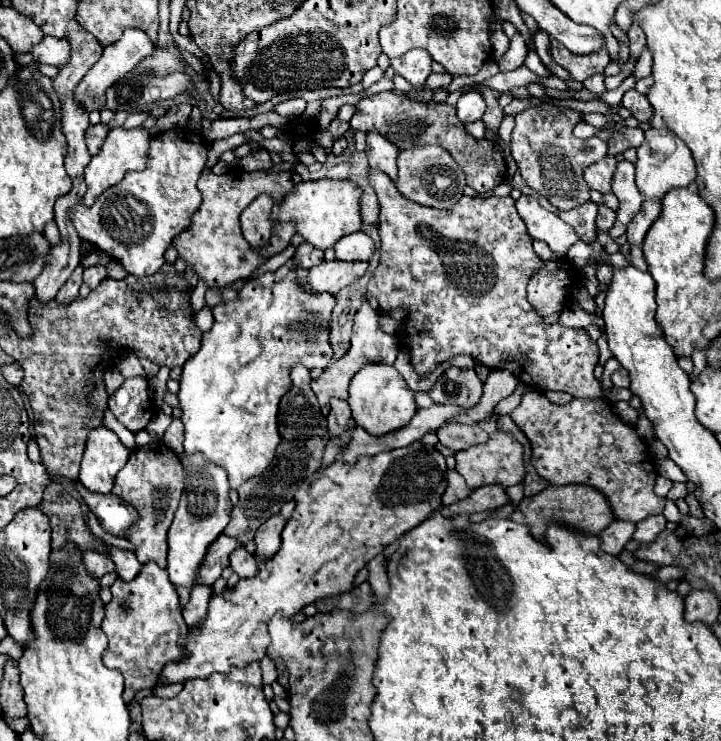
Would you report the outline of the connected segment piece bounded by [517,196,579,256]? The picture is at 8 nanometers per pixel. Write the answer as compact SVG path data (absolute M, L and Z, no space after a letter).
M521 196L517 200L517 212L525 220L529 234L535 240L549 244L549 248L559 256L565 256L569 246L579 240L569 224L565 224L557 214L545 210L533 196Z

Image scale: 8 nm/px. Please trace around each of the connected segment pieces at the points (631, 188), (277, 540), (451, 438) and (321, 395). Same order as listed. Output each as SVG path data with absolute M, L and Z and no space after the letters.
M627 160L617 164L617 170L613 174L613 194L619 198L621 206L617 210L615 226L609 230L609 236L617 240L625 234L629 220L639 212L643 204L643 196L639 196L639 188L635 184L635 166Z
M275 514L271 516L271 520L267 520L265 524L261 524L261 528L257 528L255 534L255 544L257 544L257 554L261 556L273 556L279 546L281 546L281 532L285 528L285 516L283 514Z
M447 424L437 430L437 438L443 446L447 446L453 452L467 450L471 446L477 446L489 440L485 430L481 430L479 426L465 426L465 424Z
M365 300L363 306L361 306L361 310L355 314L355 324L353 324L353 334L351 334L351 348L347 350L347 354L345 354L343 358L339 358L337 362L329 364L329 366L323 370L323 374L321 374L317 380L311 382L311 388L313 388L313 392L315 392L317 400L319 400L319 406L321 406L323 416L329 414L329 408L331 408L329 400L331 400L331 398L347 400L349 382L351 382L351 378L353 378L365 364L369 364L369 362L393 364L393 362L395 362L397 352L399 352L399 348L397 348L397 338L391 336L391 334L381 332L379 326L377 326L377 320L379 320L377 312L375 312L375 310L369 306L369 302Z

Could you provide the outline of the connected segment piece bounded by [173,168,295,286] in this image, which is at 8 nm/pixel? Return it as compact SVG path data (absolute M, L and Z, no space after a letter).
M229 168L225 174L215 176L211 170L203 170L197 188L203 194L203 202L197 208L197 212L191 218L191 226L183 230L173 244L179 250L179 256L185 258L189 266L195 268L197 276L205 280L207 286L229 286L237 280L249 278L261 264L265 264L267 258L283 252L291 238L295 236L295 224L275 224L271 232L271 240L267 242L267 248L263 252L255 252L247 244L247 240L241 234L239 216L245 206L249 206L259 194L269 194L273 198L273 204L281 204L283 198L291 192L291 172L271 172L271 170L257 170L257 172L245 172L241 168Z

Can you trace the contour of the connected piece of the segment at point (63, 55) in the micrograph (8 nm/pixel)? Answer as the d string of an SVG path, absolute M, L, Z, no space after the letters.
M43 36L43 40L37 46L33 46L31 54L41 64L51 64L51 66L61 68L63 64L67 64L67 60L71 56L69 40L67 38L55 38L55 36Z

